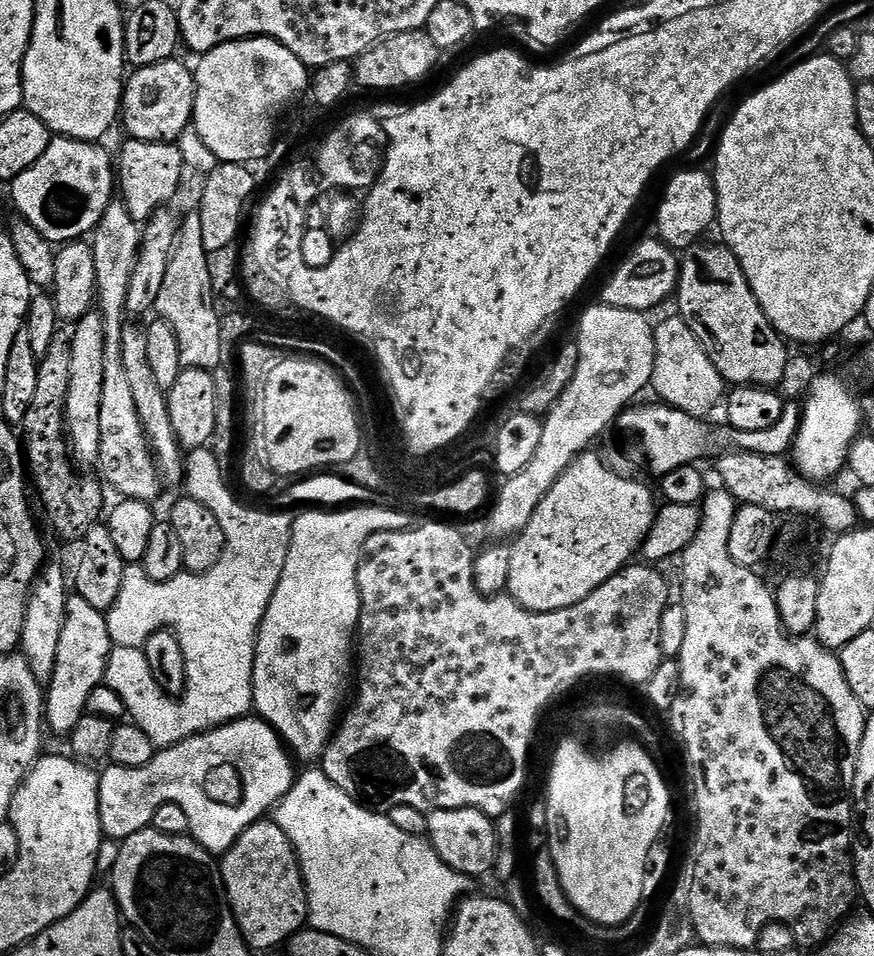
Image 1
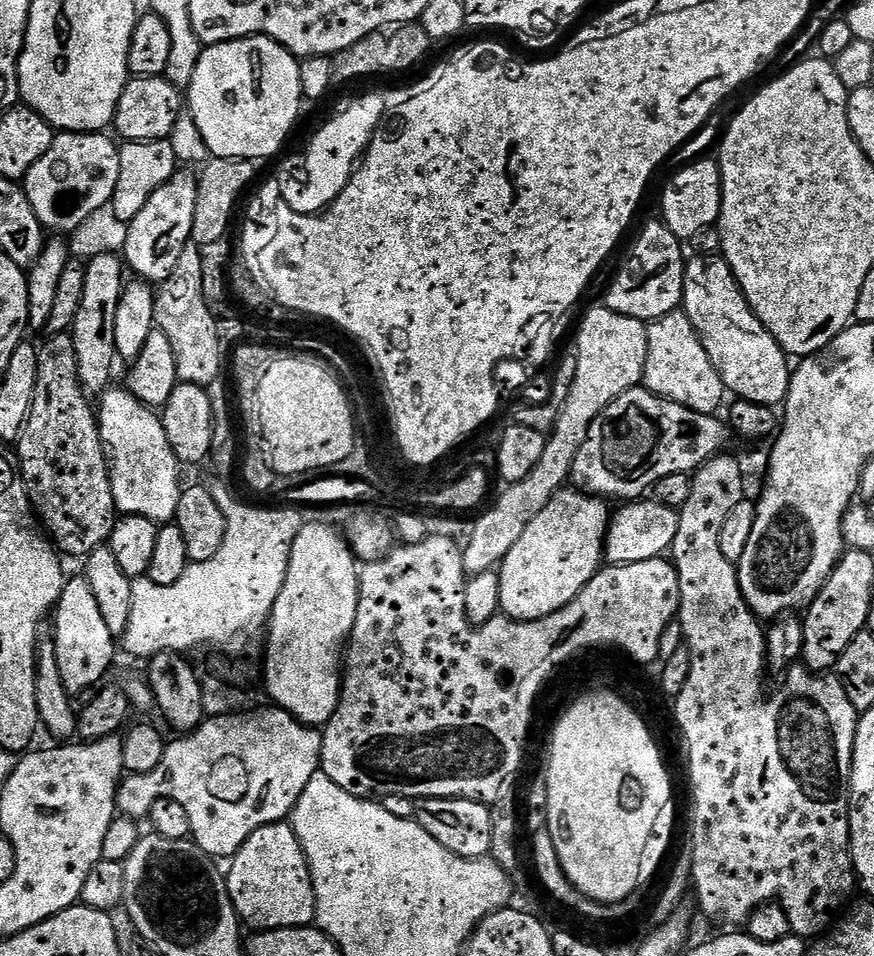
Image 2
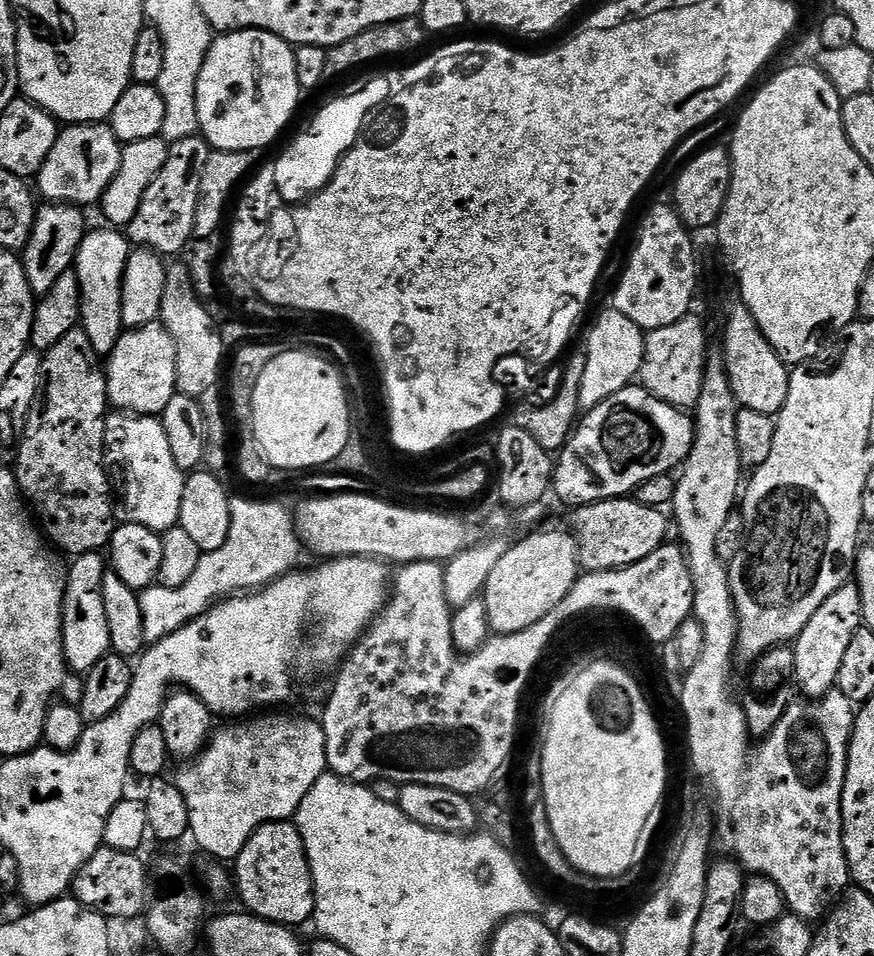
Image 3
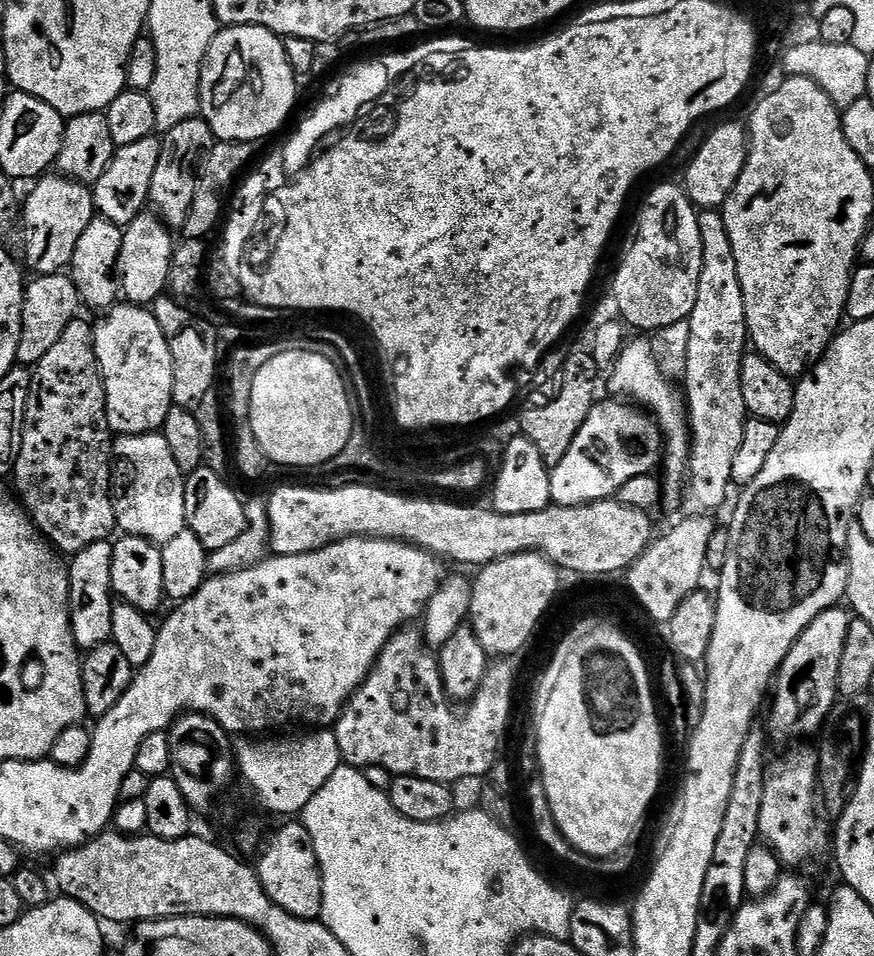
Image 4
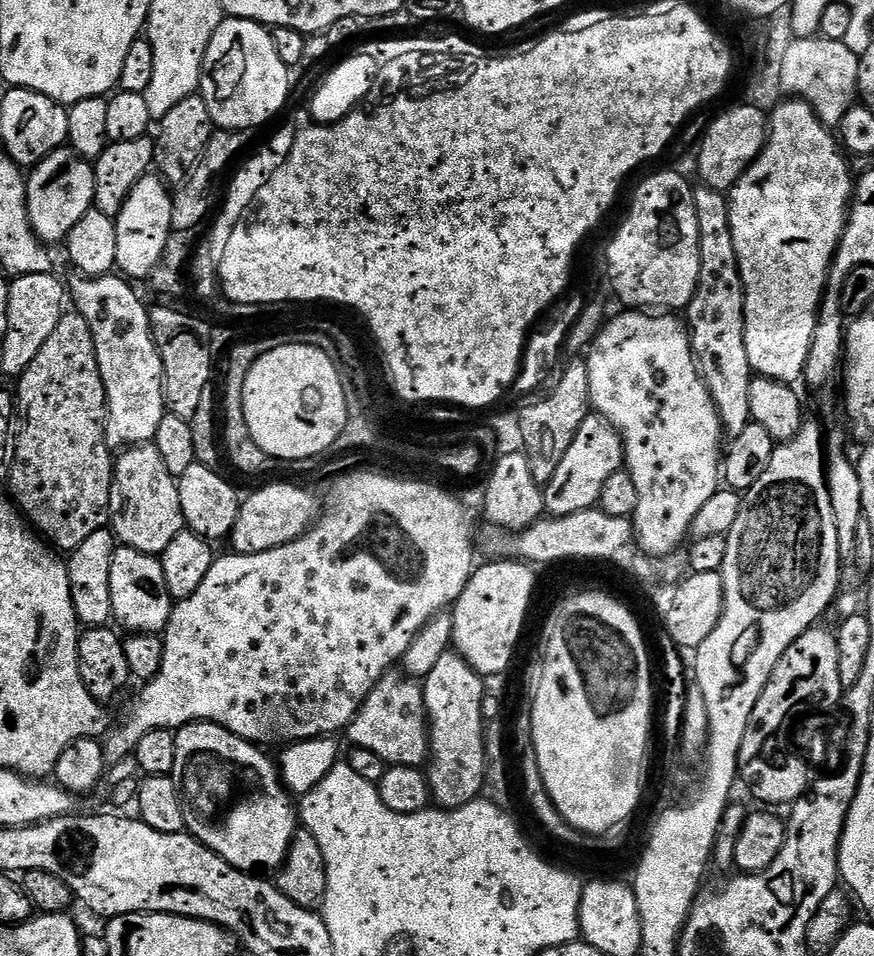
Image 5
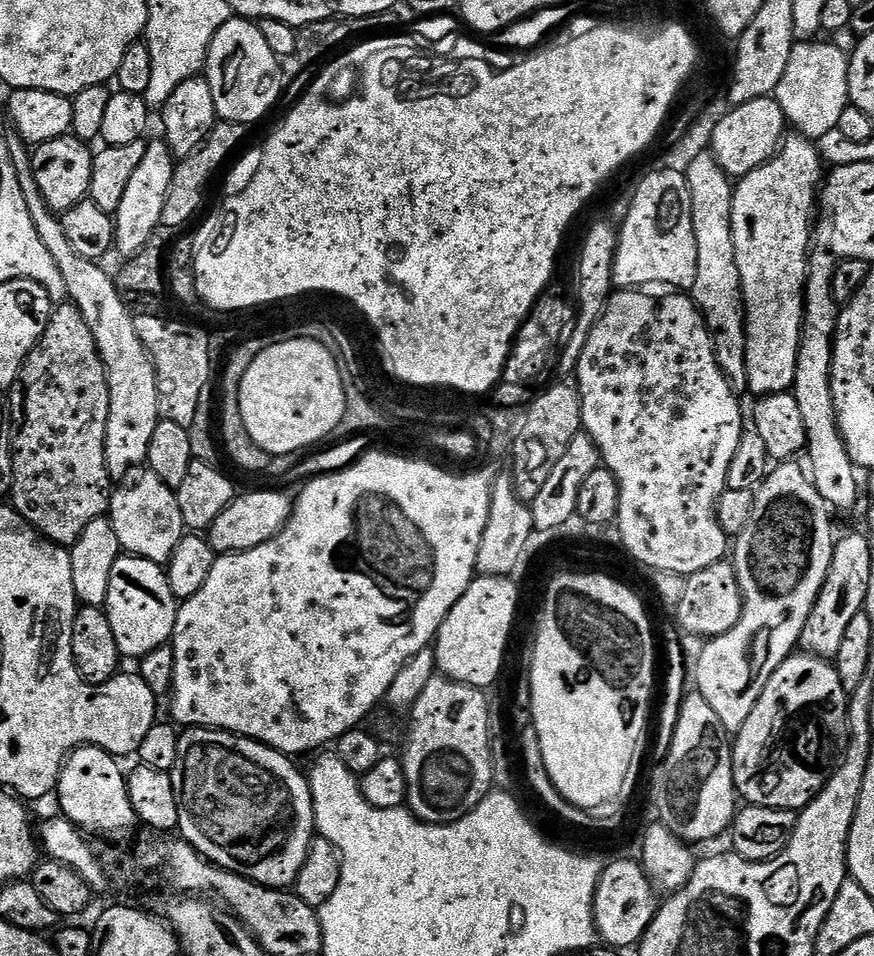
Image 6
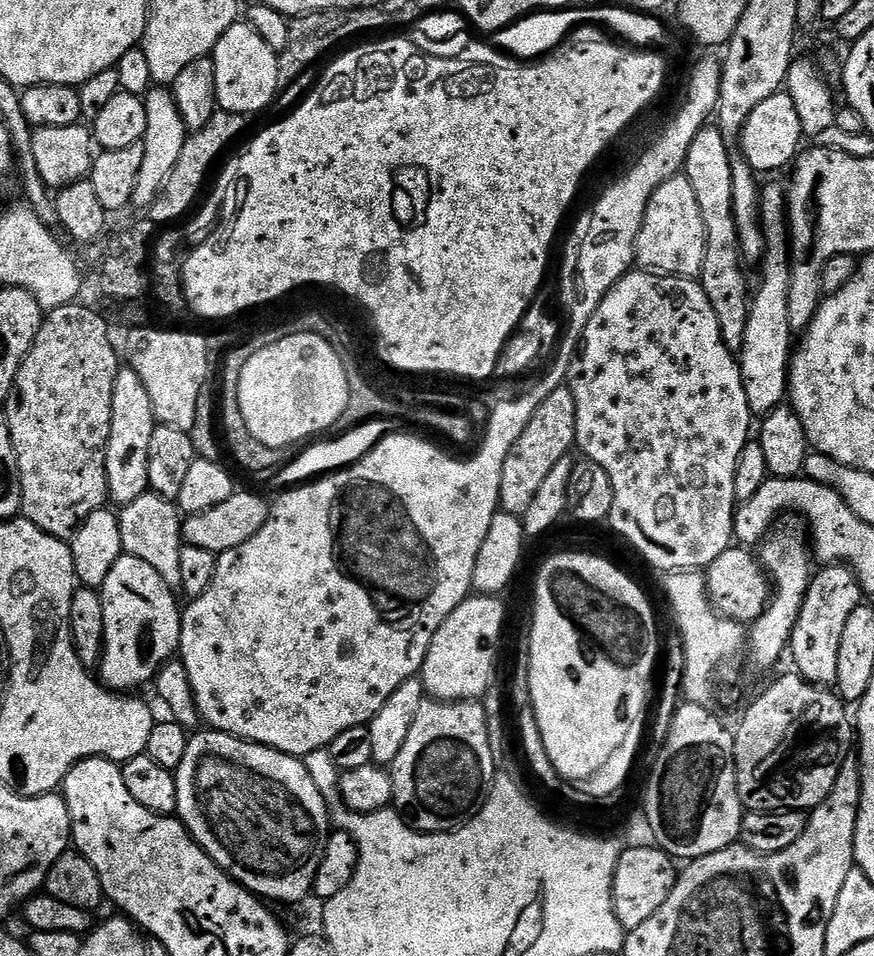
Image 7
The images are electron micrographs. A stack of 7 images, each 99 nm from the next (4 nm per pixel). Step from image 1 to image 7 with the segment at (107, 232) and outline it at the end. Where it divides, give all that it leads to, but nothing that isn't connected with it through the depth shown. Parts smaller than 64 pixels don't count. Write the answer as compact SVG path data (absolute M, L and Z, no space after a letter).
M149 490L134 498L134 502L123 505L118 515L125 553L142 558L142 562L147 562L162 577L166 586L179 590L182 586L181 559L185 545L184 525L179 507L173 501Z

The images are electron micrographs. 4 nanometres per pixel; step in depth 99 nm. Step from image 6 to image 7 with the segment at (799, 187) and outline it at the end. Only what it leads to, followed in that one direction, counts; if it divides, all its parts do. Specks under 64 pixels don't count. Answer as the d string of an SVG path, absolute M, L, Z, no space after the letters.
M776 184L763 185L760 194L760 223L765 249L760 268L760 285L755 285L750 300L746 338L738 353L746 402L753 417L769 416L785 403L788 394L788 369L794 351L794 333L790 326L790 237L786 223L786 192Z

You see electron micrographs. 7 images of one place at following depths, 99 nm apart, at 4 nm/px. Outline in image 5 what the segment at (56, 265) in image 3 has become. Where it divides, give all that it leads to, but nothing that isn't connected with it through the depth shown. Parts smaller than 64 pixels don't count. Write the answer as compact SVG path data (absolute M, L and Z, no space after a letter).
M68 146L54 150L27 173L28 213L34 234L41 244L63 245L70 230L74 230L74 226L82 222L87 212L93 211L96 202L95 173L93 161L84 159Z

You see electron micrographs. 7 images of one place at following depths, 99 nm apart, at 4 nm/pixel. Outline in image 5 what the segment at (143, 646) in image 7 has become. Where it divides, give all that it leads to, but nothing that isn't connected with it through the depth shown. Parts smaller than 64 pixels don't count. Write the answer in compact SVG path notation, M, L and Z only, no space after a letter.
M117 547L110 562L110 598L112 615L121 629L129 628L127 631L132 634L160 634L168 627L174 601L157 557L133 548Z

